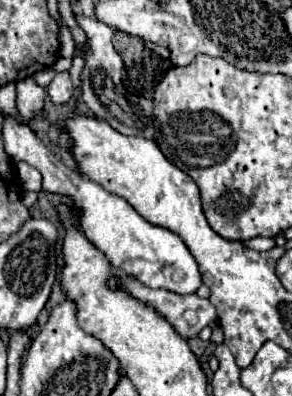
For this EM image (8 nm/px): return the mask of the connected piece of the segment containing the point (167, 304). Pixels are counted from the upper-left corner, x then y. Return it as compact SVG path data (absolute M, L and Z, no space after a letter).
M111 276L109 282L107 282L107 286L113 288L113 290L123 290L123 292L135 296L137 300L141 300L141 302L153 306L157 312L161 312L161 314L173 324L173 328L177 330L177 334L183 336L185 340L195 338L205 326L211 326L211 328L217 326L217 314L215 314L213 304L211 304L209 300L199 298L197 294L185 294L185 296L179 296L179 294L175 294L175 292L161 290L161 288L153 290L153 288L141 284L139 280L135 280L133 276Z

